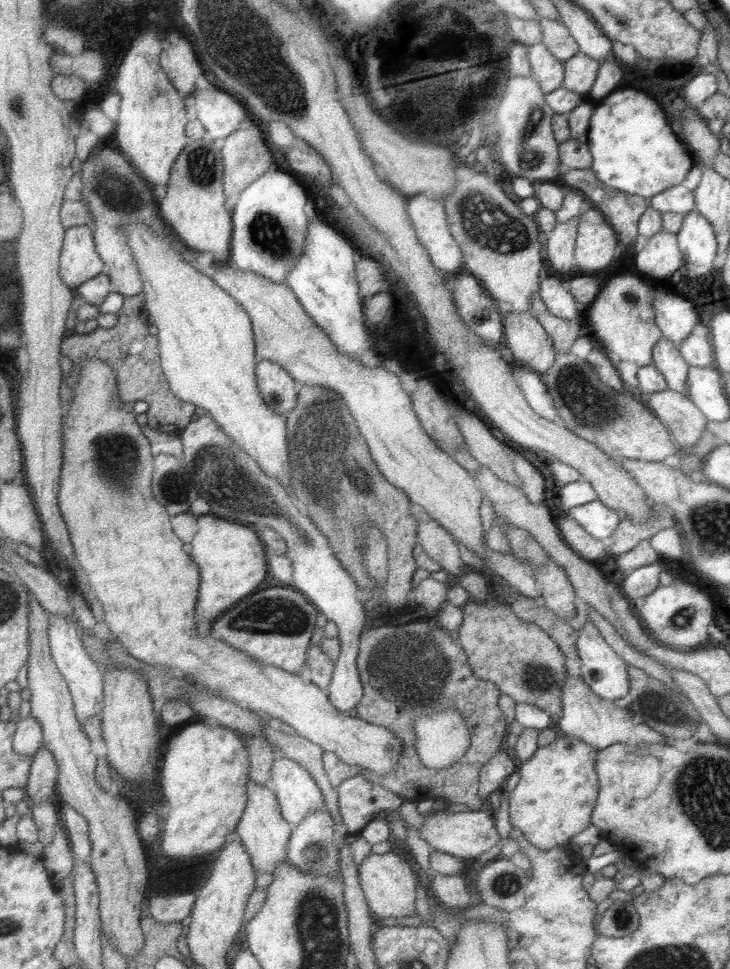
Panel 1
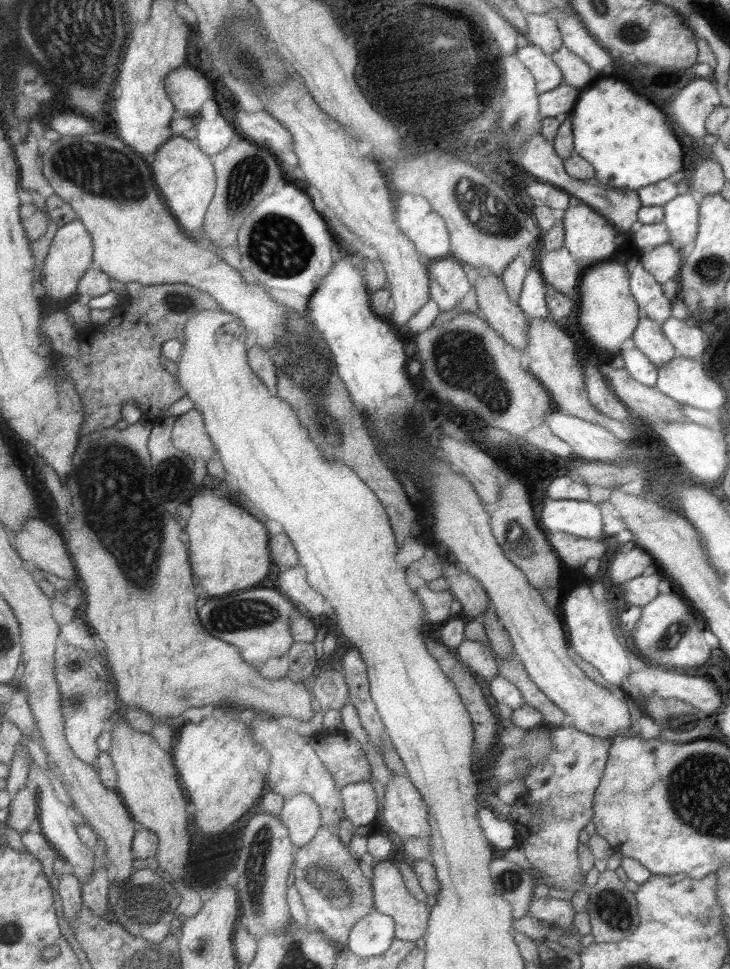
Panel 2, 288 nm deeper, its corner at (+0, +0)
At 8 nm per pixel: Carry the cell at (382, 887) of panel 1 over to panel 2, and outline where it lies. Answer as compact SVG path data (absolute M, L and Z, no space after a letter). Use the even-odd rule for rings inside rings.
M379 862L373 868L373 880L371 880L371 892L373 892L373 904L375 910L383 916L389 916L395 922L395 940L401 942L415 942L423 936L427 936L427 920L431 916L431 910L425 902L415 900L403 884L403 878L399 874L399 868L395 868L391 862Z

